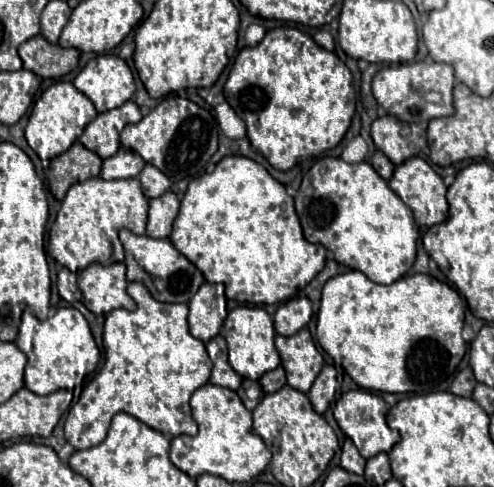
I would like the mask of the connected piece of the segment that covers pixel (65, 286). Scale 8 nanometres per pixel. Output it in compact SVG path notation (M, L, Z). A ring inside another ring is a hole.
M62 268L57 275L57 290L62 299L71 304L75 302L78 291L76 273Z

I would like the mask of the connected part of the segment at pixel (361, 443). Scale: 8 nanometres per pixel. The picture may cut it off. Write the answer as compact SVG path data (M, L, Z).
M350 390L350 392L342 394L336 401L334 418L336 418L338 426L340 426L340 430L358 446L358 452L364 458L372 458L374 454L380 454L380 452L390 452L392 446L400 440L400 434L394 432L386 424L388 408L390 406L380 396L370 394L366 390Z

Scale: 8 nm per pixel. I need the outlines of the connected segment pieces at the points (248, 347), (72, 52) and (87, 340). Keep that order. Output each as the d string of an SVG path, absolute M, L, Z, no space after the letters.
M238 306L228 312L224 326L220 330L220 336L224 336L228 344L228 356L230 356L230 366L238 370L242 378L248 380L260 380L262 374L276 370L280 366L280 356L274 348L274 324L266 310L254 308L254 306Z
M40 34L26 40L18 48L18 54L24 62L24 68L38 74L40 78L62 78L78 66L80 58L80 52L76 48L50 44Z
M72 306L60 308L52 318L46 320L38 320L26 310L21 317L16 346L28 356L24 372L26 388L40 396L82 386L83 379L96 370L100 360L100 350L92 338L86 318Z

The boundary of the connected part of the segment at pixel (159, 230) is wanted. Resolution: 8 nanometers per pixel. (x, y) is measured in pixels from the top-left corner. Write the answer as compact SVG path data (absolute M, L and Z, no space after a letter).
M172 190L150 200L148 212L148 236L150 238L168 238L172 234L174 218L178 216L180 202Z

